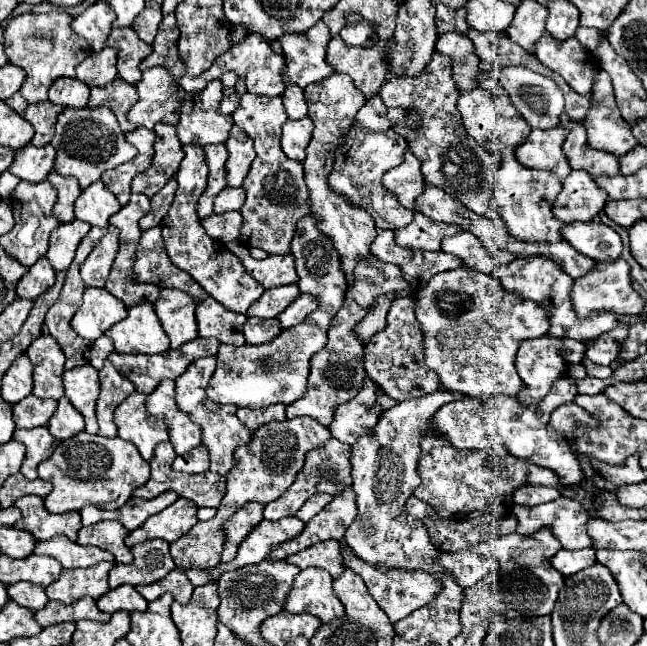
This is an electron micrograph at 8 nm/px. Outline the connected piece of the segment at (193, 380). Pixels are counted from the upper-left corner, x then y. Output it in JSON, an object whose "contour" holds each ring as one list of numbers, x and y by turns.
{"contour":[[215,357,199,359,199,361,191,363,191,367,187,367,187,371,177,379,177,407,183,413,187,413,193,423,197,423,201,427,201,443,207,447,209,459,211,459,209,471,227,475,227,471,231,471,231,467,235,465,235,449,241,445,247,445,253,439,253,433,247,427,243,427,243,423,237,419,237,415,235,415,237,407,219,405,219,403,213,403,211,399,207,399,205,389,209,385,209,379,215,373,215,367,217,367]]}

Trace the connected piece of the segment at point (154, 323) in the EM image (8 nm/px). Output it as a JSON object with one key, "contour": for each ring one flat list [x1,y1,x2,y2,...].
{"contour":[[139,303,139,307,131,307,129,315,119,321,117,325,113,325,111,329,105,331,107,337,113,339,115,343,115,351,119,353,145,353,145,355,153,355,153,353,165,353,169,351,169,339,155,315,153,305,149,303]]}

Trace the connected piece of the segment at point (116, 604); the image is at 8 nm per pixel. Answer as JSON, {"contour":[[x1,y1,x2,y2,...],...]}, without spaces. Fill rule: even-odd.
{"contour":[[123,585,123,587,111,589,105,595,101,595,97,599,97,607,105,613,115,613,119,609,125,609,131,613,131,611,145,611,147,601,135,591,135,587]]}

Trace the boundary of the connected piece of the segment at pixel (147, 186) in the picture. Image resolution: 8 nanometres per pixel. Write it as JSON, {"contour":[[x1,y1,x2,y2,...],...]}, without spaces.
{"contour":[[157,123,155,133,157,141,155,141,155,157,151,161,151,167,135,175,133,179,133,193,145,193,147,197,159,193,163,185,175,177,175,173,179,171,179,163,185,157,173,125]]}

